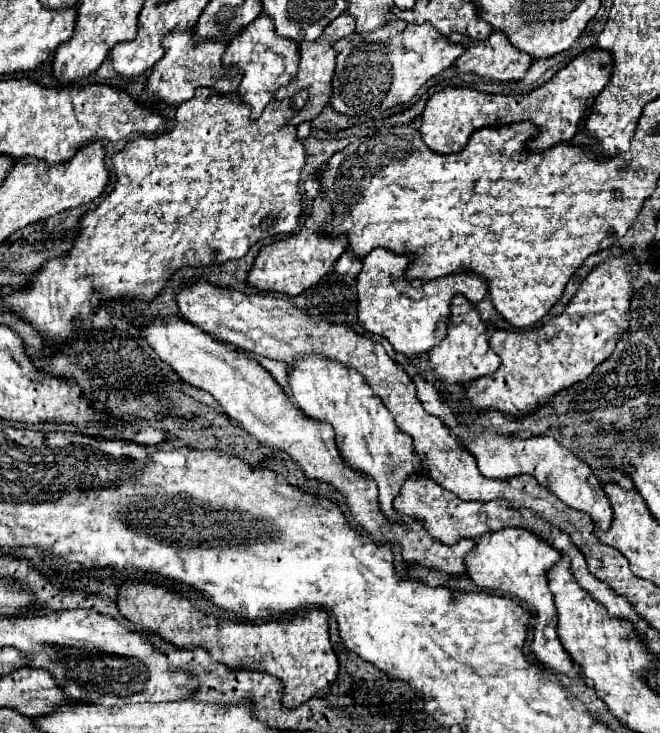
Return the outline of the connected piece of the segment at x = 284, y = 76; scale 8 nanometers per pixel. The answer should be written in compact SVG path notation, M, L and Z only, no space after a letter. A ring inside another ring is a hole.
M258 16L258 20L250 22L240 36L236 36L224 56L222 56L222 66L224 70L236 68L238 74L242 76L240 86L238 86L238 98L240 102L250 106L250 118L256 120L266 104L274 100L274 92L280 86L286 86L288 80L294 76L298 68L298 44L292 40L284 40L274 34L274 22L268 16ZM286 60L290 60L290 72L286 70Z

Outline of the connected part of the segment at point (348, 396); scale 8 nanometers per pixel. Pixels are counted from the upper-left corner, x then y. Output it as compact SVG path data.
M304 356L292 364L288 376L290 394L296 406L316 422L330 422L336 432L336 446L348 468L372 476L380 490L380 510L390 522L400 522L394 510L394 488L400 488L412 474L422 474L422 464L412 448L412 438L400 432L390 410L370 390L366 380L352 368L322 356Z

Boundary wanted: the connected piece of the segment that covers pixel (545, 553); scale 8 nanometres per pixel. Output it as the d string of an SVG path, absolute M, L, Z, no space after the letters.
M504 528L498 532L488 532L476 542L476 548L466 556L468 576L472 578L472 582L478 588L490 590L494 594L498 592L498 594L512 596L520 602L526 602L528 608L532 608L536 612L534 640L530 644L530 650L536 656L536 660L542 666L548 666L548 668L568 676L570 680L578 680L582 670L578 668L578 664L574 664L574 660L570 658L570 654L564 650L564 646L558 640L556 608L554 608L552 592L548 588L548 570L558 560L560 560L560 552L554 546L546 544L542 538L538 538L536 534L522 530L522 528Z

